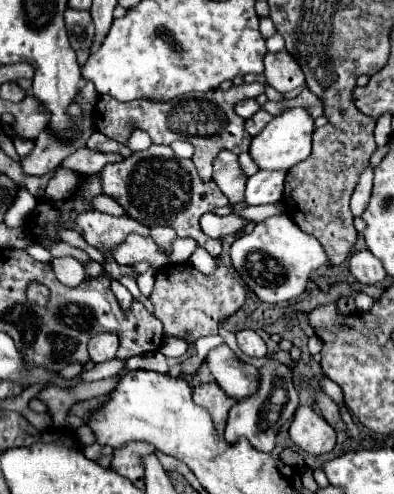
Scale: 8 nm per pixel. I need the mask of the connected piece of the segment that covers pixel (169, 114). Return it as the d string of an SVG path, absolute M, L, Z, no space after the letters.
M264 82L254 84L240 84L232 86L230 90L210 90L204 94L182 94L180 98L174 98L172 102L148 102L148 100L136 100L136 102L116 102L114 98L108 98L106 94L100 96L96 102L94 112L94 124L100 128L102 134L108 138L114 138L118 142L126 142L130 132L140 128L150 134L152 142L156 144L170 144L174 140L188 140L194 146L194 166L204 182L212 180L212 160L216 154L226 148L234 154L248 152L252 136L246 134L246 130L222 130L224 128L238 128L238 114L234 112L236 102L246 98L256 98L264 94Z

